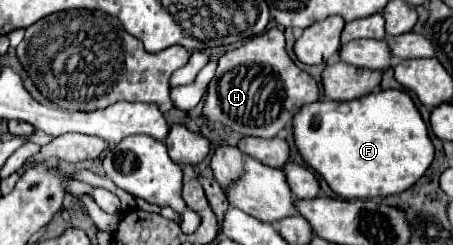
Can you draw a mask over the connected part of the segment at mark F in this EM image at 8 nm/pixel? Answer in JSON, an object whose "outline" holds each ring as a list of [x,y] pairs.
{"outline":[[[406,90],[370,92],[350,102],[318,100],[306,104],[294,114],[292,132],[294,144],[302,154],[304,162],[314,168],[326,180],[332,192],[344,200],[390,196],[408,190],[426,172],[434,158],[434,146],[428,138],[428,128]]]}

